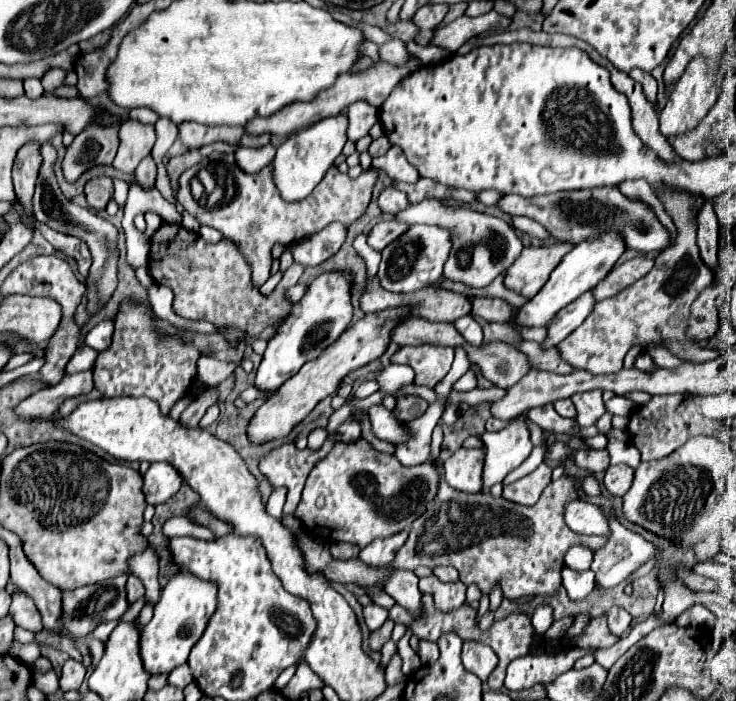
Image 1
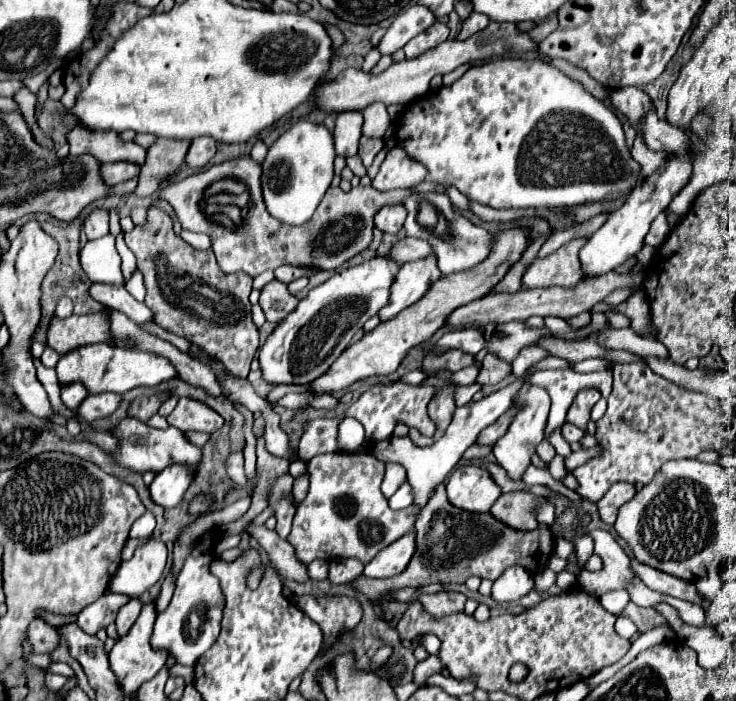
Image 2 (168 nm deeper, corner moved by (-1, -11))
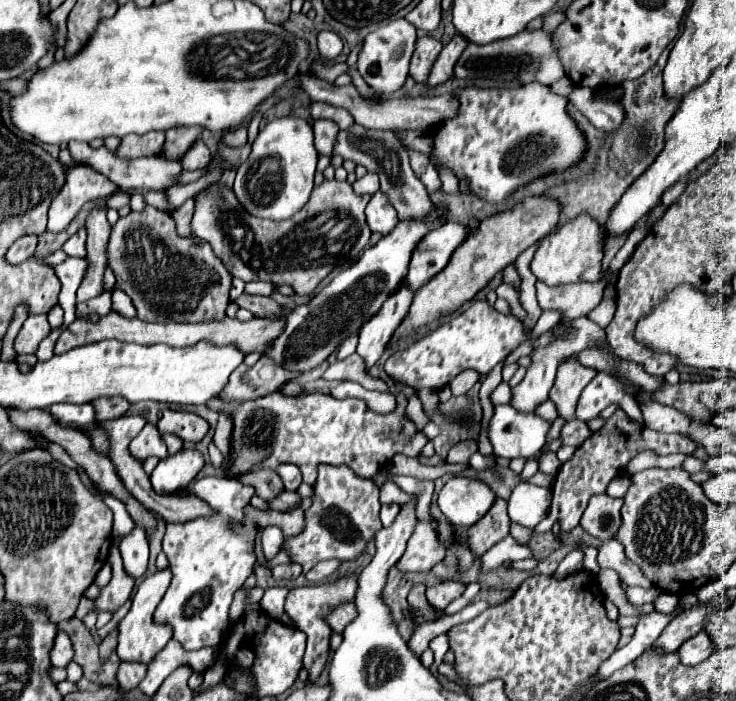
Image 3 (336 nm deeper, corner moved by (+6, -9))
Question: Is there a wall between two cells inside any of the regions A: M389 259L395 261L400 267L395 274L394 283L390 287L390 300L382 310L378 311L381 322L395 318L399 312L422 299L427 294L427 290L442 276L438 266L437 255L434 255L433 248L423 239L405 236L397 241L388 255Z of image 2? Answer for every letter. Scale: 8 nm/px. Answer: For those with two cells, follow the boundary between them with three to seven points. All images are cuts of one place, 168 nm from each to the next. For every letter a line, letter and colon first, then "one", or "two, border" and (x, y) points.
A: two, border (433, 254), (416, 258), (413, 261), (403, 262), (400, 265)

